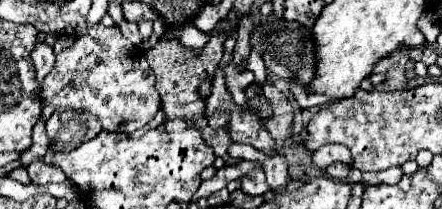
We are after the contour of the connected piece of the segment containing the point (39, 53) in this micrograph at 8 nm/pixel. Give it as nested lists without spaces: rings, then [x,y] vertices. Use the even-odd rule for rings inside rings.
[[[37,41],[35,49],[33,49],[33,65],[37,69],[37,81],[41,83],[43,75],[47,75],[53,67],[53,59],[55,59],[55,53],[53,53],[53,47],[49,47],[47,43],[41,43]]]

